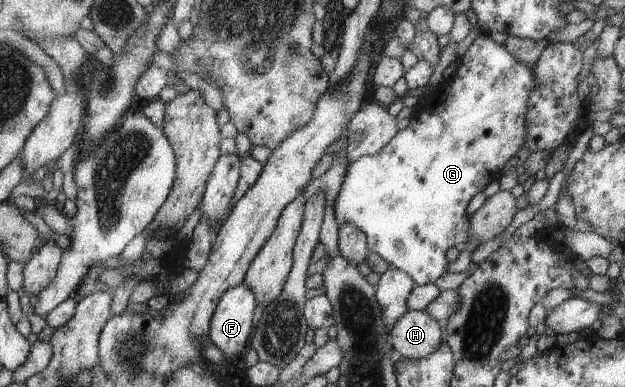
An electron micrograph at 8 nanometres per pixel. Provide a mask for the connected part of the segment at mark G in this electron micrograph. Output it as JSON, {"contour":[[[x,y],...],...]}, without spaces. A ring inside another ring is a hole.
{"contour":[[[480,33],[456,63],[453,76],[442,79],[436,88],[438,104],[432,105],[432,113],[414,111],[408,126],[380,153],[349,163],[334,202],[334,217],[339,227],[350,224],[361,229],[368,238],[370,252],[376,252],[389,262],[390,268],[410,274],[418,285],[434,284],[447,270],[446,251],[450,247],[462,249],[469,241],[466,207],[490,181],[500,178],[504,165],[518,153],[520,145],[524,145],[529,97],[537,85],[533,69],[518,61],[506,46],[494,43],[488,33]]]}

